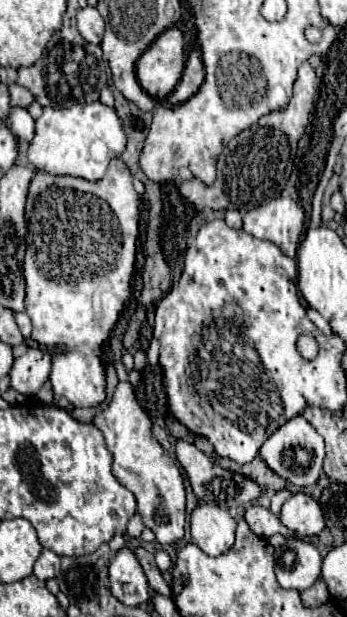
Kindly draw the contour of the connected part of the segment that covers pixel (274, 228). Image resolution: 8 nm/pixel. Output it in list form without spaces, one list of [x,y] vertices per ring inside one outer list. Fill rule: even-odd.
[[[275,197],[243,217],[243,229],[249,235],[273,241],[291,259],[295,259],[303,223],[303,209],[289,197]]]

